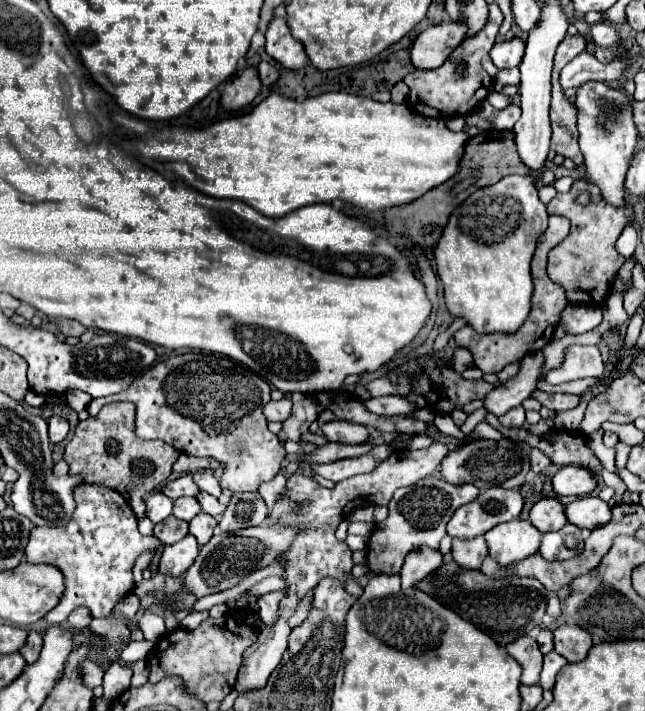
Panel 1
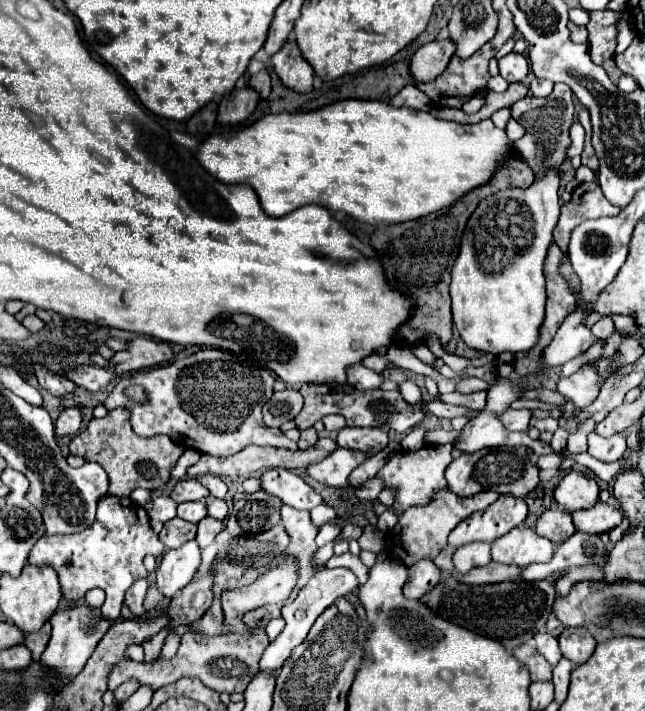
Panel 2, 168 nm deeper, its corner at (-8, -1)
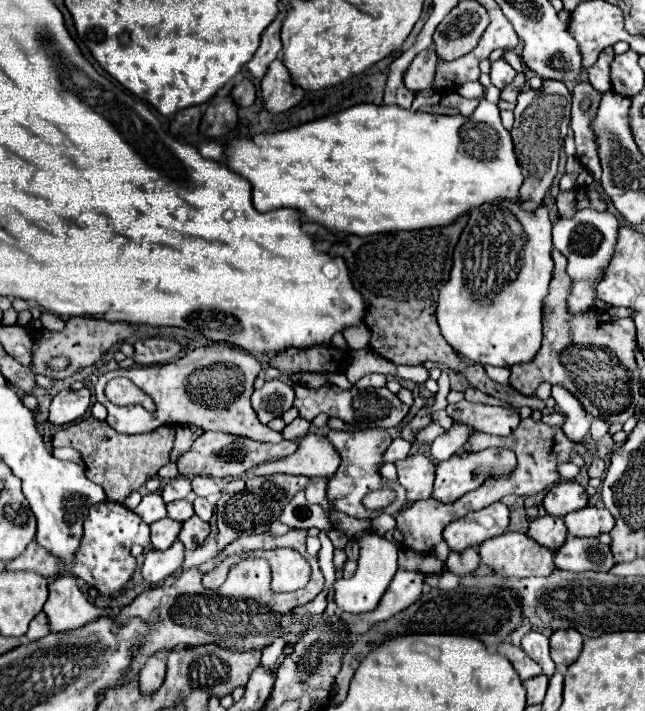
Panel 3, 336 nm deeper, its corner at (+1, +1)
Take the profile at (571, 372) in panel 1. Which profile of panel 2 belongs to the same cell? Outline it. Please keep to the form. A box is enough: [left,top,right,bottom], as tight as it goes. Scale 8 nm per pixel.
[557,364,597,408]

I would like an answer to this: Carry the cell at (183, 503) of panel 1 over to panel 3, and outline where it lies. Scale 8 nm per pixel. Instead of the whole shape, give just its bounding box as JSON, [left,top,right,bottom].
[168,498,194,522]

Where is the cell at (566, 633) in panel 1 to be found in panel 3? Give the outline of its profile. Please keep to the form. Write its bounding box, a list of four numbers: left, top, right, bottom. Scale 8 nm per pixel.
[550,628,582,666]

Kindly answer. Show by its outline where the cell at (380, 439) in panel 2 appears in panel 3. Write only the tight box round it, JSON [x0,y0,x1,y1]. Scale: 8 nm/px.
[326,429,406,520]

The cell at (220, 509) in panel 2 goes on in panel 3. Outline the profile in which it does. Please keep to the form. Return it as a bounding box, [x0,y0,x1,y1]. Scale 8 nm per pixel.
[192,498,214,522]

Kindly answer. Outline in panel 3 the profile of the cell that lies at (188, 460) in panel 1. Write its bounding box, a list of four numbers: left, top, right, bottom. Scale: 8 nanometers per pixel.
[176,432,298,478]

